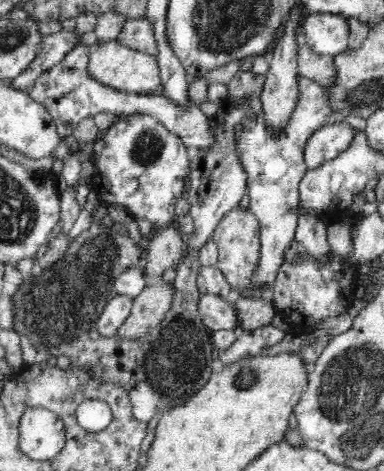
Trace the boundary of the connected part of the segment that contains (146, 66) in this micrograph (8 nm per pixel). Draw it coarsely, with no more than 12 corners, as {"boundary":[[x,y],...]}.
{"boundary":[[118,40],[90,52],[95,78],[121,91],[165,84],[158,55]]}

